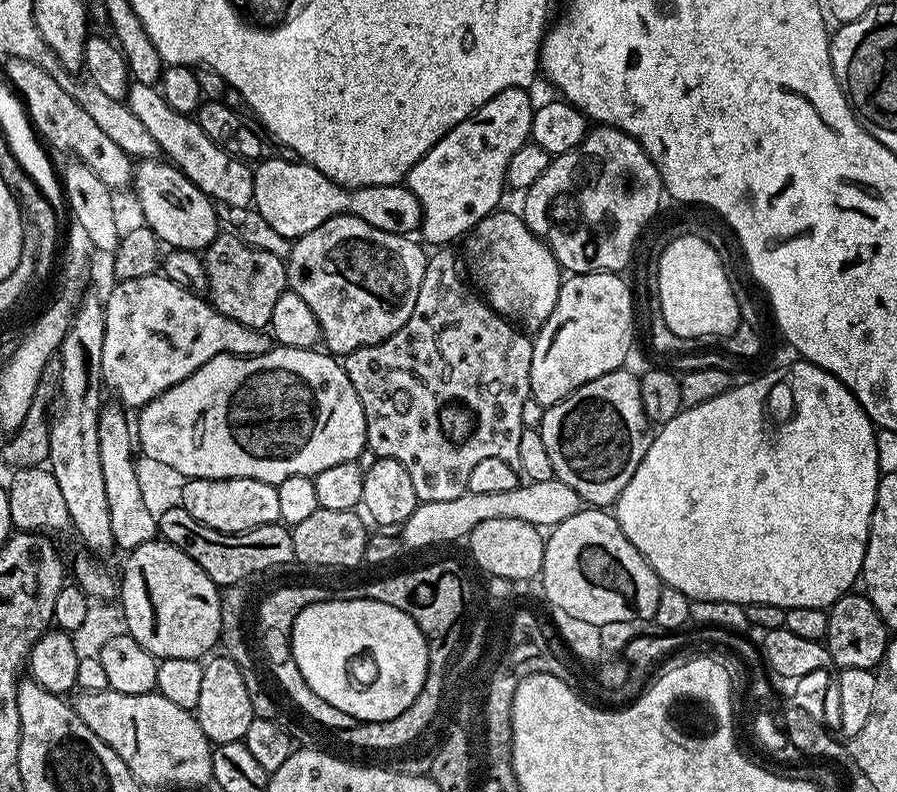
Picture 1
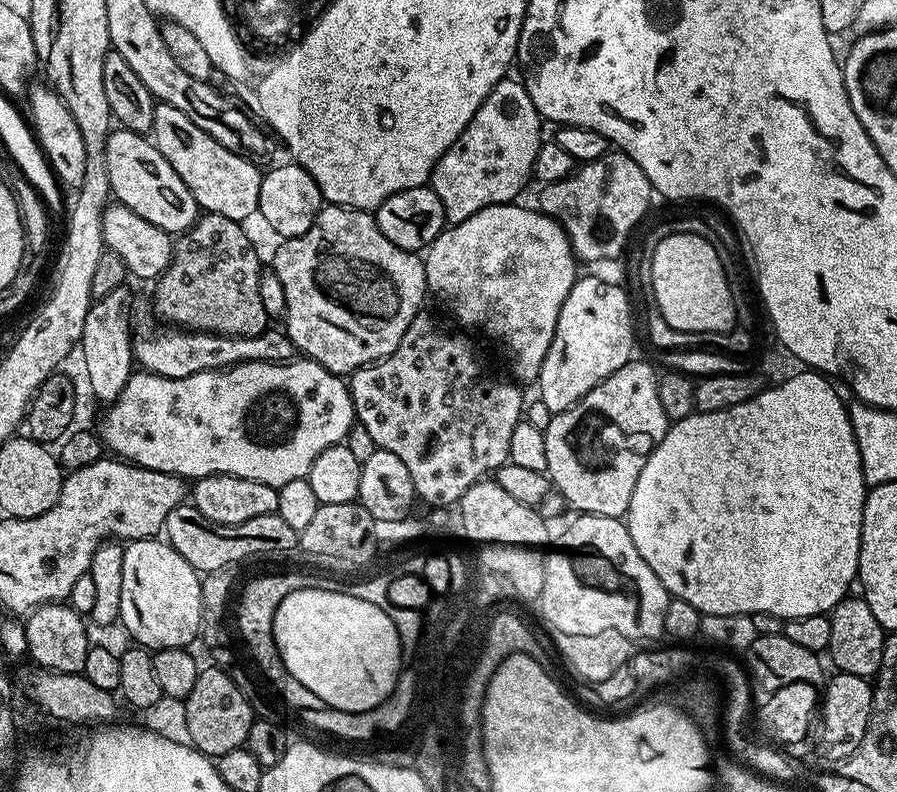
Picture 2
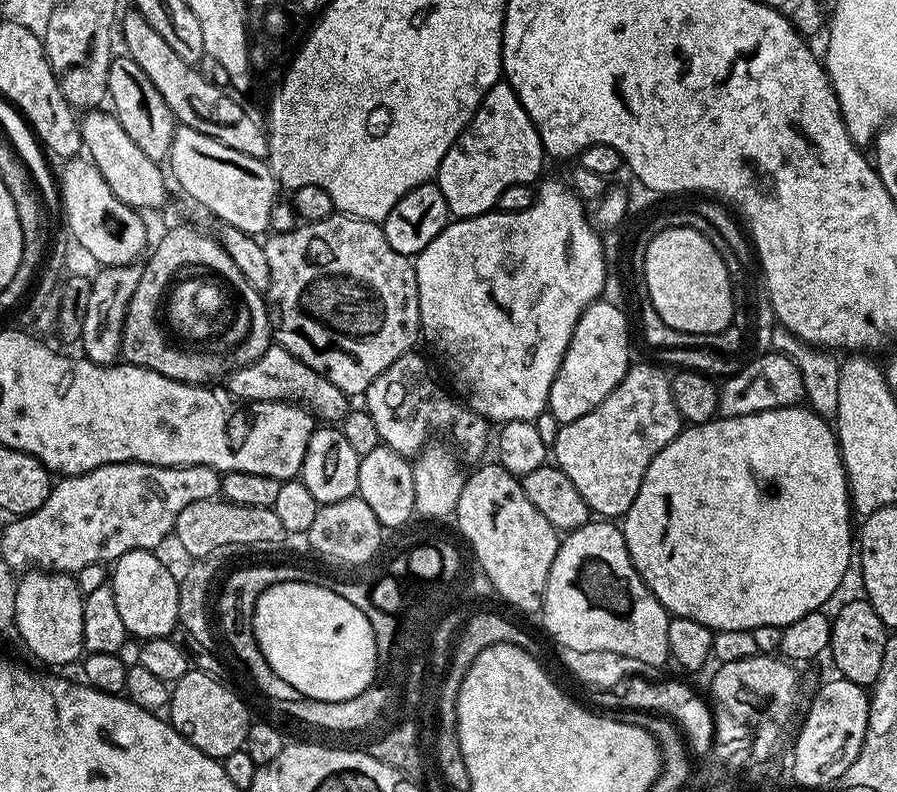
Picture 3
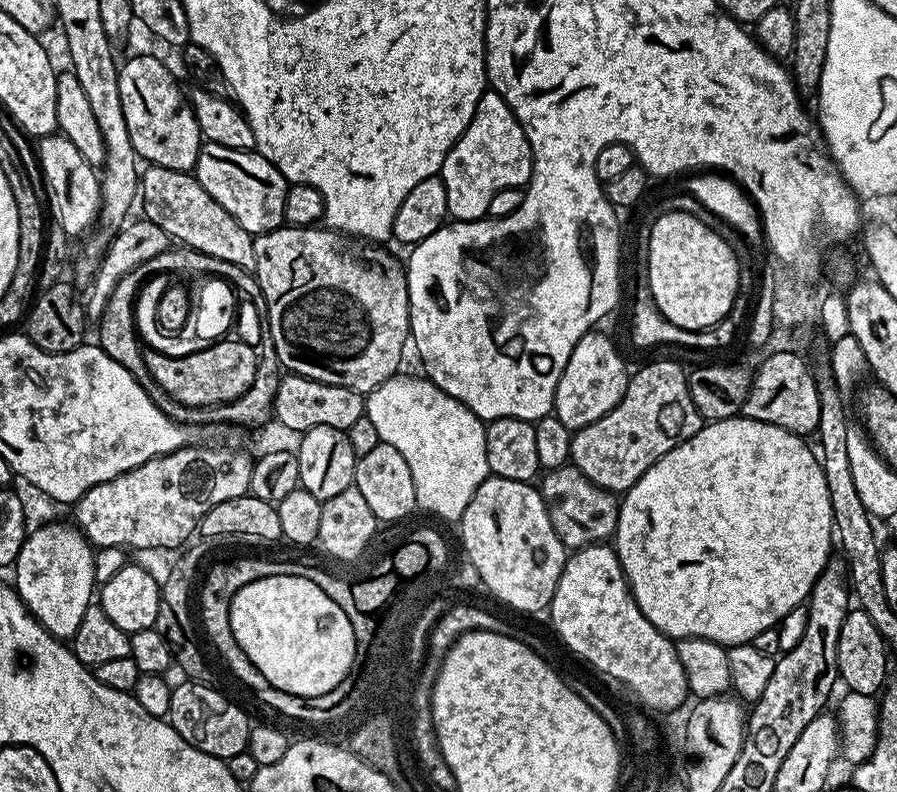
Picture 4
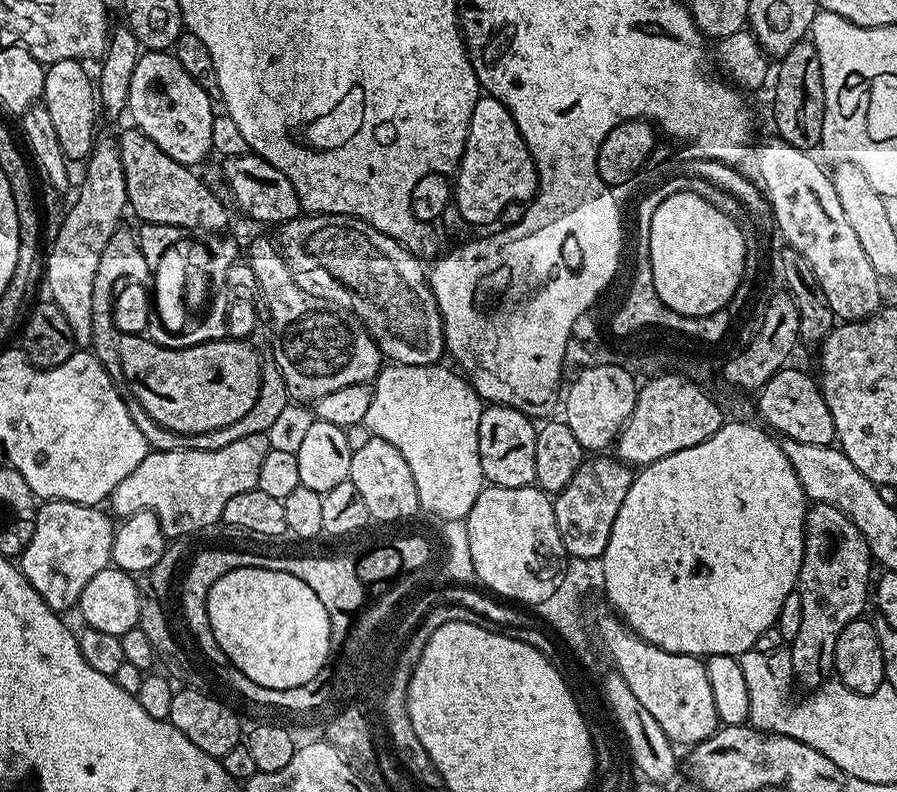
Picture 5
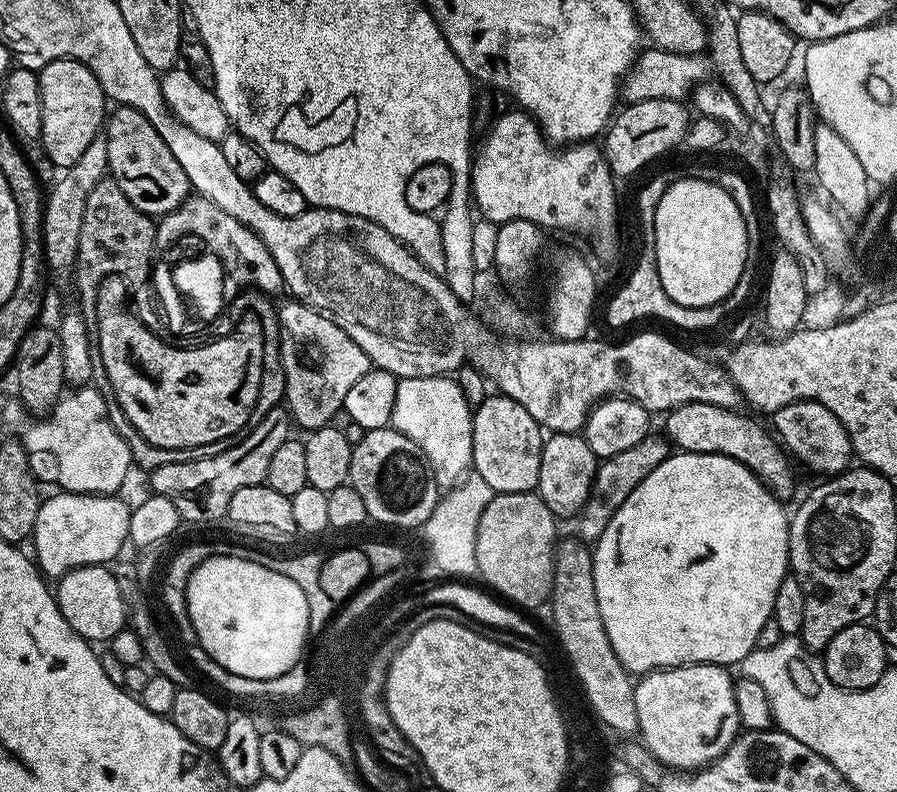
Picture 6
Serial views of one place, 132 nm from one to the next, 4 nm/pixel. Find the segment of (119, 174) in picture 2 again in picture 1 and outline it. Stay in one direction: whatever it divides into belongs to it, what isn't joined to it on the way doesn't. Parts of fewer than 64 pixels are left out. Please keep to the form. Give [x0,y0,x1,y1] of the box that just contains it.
[134,158,218,250]

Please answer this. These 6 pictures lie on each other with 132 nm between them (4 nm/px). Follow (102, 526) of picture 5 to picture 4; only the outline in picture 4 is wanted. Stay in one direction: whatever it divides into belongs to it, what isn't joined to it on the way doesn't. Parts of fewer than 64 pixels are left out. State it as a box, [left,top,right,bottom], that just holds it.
[14,524,98,641]

